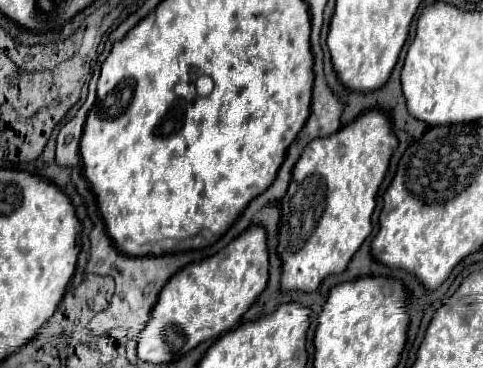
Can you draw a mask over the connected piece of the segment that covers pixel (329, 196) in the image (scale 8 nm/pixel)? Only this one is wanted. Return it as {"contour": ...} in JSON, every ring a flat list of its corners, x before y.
{"contour":[[366,111,334,135,312,139,304,147,298,163,294,165,290,187,282,197,282,219,278,229,278,255,282,259,280,291,316,291,324,277,346,269,372,231,370,217,376,207,376,193,396,147,398,141,382,111]]}

